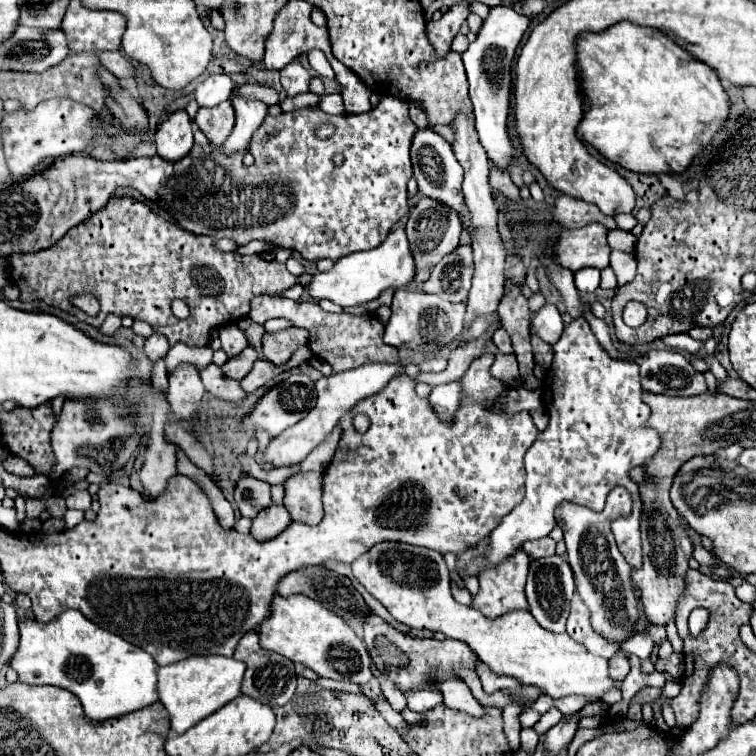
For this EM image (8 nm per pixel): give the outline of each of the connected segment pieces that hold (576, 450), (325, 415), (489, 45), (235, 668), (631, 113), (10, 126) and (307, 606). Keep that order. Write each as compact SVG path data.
M575 318L569 326L565 326L561 340L553 346L553 364L549 368L551 374L547 374L545 386L543 386L543 404L547 406L549 414L549 426L545 432L539 434L537 442L531 446L531 452L525 454L525 470L527 470L527 482L525 482L525 498L503 522L491 532L491 548L489 558L473 558L467 572L477 576L479 570L485 564L497 564L509 554L513 554L523 542L527 540L539 540L549 536L549 532L555 528L555 508L559 502L569 500L577 502L581 506L587 506L595 512L601 512L607 500L607 494L615 486L623 486L629 490L633 500L633 510L629 516L619 516L613 520L613 534L619 546L619 552L623 558L633 566L641 566L641 536L639 536L639 516L641 516L641 496L637 484L629 478L629 470L633 466L643 464L649 456L655 454L655 450L661 446L659 436L655 436L655 430L645 428L649 406L641 400L641 382L639 382L639 366L635 362L621 362L607 356L607 352L599 346L595 334L591 332L585 318Z
M371 364L371 366L361 366L359 370L349 370L343 374L333 374L333 376L323 376L321 380L315 382L317 388L317 406L295 426L287 428L279 436L271 438L267 448L265 448L265 462L273 464L275 468L279 466L295 466L301 464L313 448L317 448L329 434L331 430L339 424L339 418L351 410L361 398L367 398L375 392L379 392L393 376L403 372L403 364Z
M495 6L489 10L489 16L483 20L483 26L477 34L477 40L469 44L469 50L463 52L463 64L467 70L467 78L469 78L469 98L473 102L475 108L475 124L477 124L477 132L479 132L479 140L489 156L489 160L499 166L499 168L509 168L509 164L513 162L513 146L511 140L507 136L507 114L509 114L509 92L511 92L511 62L515 56L515 48L519 46L525 30L529 26L529 18L517 14L511 6Z
M191 656L187 660L163 666L157 670L157 696L167 708L173 722L173 732L183 734L221 706L241 694L245 664L227 656Z
M619 22L619 24L615 24L615 26L611 26L603 32L583 32L575 42L575 62L577 62L577 68L579 68L581 90L585 94L585 114L583 114L583 120L577 126L577 138L583 140L585 144L591 144L593 148L597 148L607 160L621 164L623 168L627 168L631 172L641 172L641 174L669 174L669 172L673 172L673 174L681 174L691 164L691 160L699 154L699 150L711 142L711 138L717 134L717 130L725 124L725 120L729 116L729 96L723 90L715 70L711 70L707 64L695 60L689 52L685 52L671 38L667 38L663 32L659 32L655 28L645 28L645 26L639 26L639 24L631 24L631 22Z
M53 98L41 102L35 112L13 112L3 116L3 144L5 158L15 182L21 182L27 176L43 170L43 166L65 158L69 154L81 152L89 142L97 140L93 126L93 110L69 98Z
M303 594L273 596L271 614L259 626L259 644L265 650L279 652L291 662L301 662L309 666L323 678L355 684L365 684L373 678L371 656L365 650L363 640L337 614L325 610L319 602Z

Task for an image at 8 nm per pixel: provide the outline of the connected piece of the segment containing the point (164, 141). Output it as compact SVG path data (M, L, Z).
M185 110L173 112L165 122L159 124L155 132L157 154L169 162L175 162L193 146L193 122Z

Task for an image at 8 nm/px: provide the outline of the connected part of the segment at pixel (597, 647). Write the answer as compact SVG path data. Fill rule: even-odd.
M575 596L571 600L571 614L569 614L569 620L567 620L567 634L573 640L581 642L589 652L599 654L603 658L611 658L619 650L619 646L615 642L607 642L605 638L601 638L593 630L591 620L589 620L589 610L581 602L579 596Z

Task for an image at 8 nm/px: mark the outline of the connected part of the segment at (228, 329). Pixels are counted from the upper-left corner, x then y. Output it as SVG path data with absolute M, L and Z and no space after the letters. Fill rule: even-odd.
M233 324L231 326L223 326L219 330L219 338L221 338L223 350L225 350L227 356L237 356L247 346L245 334L239 328L235 328Z

